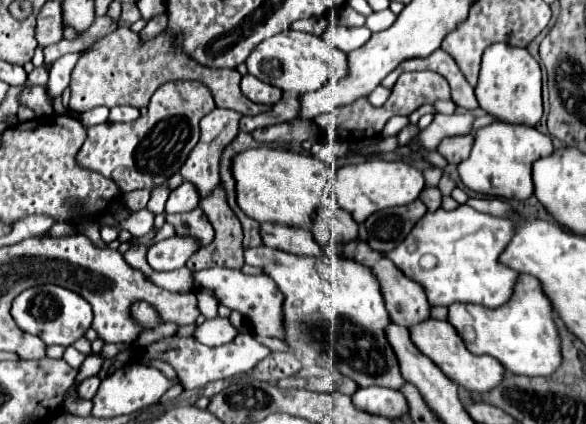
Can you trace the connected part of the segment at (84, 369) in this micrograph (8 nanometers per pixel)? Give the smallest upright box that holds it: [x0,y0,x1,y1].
[74,353,105,386]

